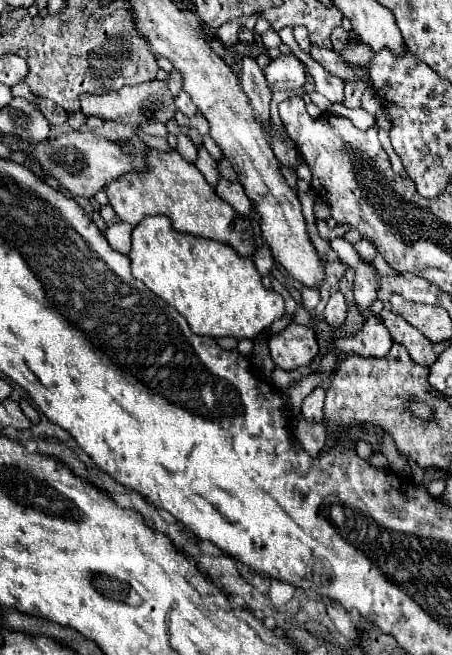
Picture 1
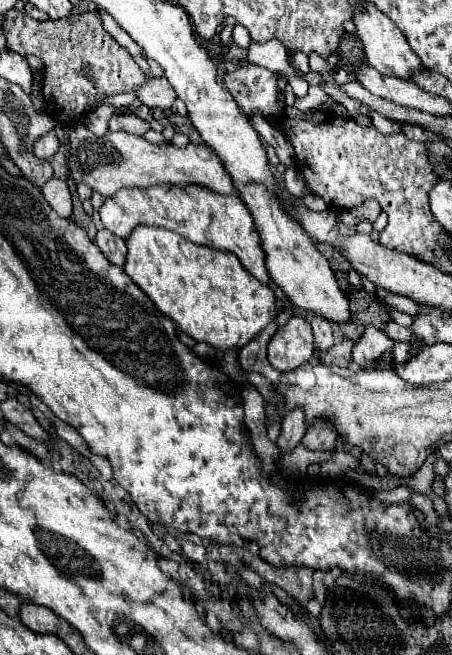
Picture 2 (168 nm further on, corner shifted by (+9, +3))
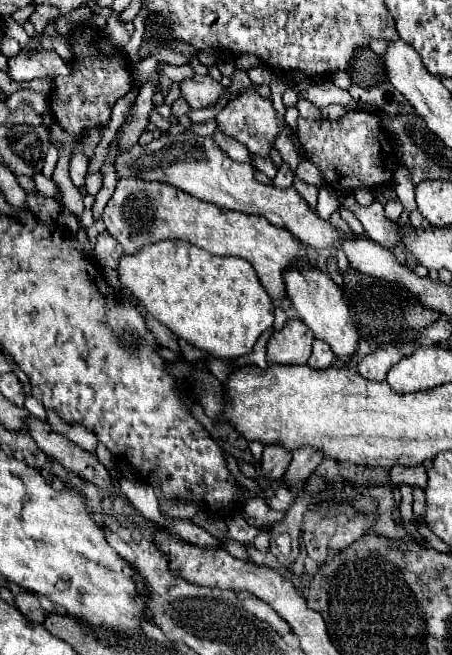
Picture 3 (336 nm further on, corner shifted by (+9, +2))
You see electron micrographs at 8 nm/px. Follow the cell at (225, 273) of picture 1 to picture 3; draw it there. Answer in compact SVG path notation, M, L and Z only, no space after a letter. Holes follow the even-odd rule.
M171 239L147 245L135 255L123 255L117 273L123 289L133 293L157 321L169 327L179 339L185 339L189 345L213 357L235 359L251 353L259 335L273 325L273 301L261 285L255 269L241 257L217 257L189 241Z

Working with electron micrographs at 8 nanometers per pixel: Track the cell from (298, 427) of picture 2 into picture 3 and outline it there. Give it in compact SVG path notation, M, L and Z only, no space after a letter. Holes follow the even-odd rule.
M267 445L261 457L261 477L267 481L277 481L283 477L285 469L289 467L291 451L281 449L277 445Z

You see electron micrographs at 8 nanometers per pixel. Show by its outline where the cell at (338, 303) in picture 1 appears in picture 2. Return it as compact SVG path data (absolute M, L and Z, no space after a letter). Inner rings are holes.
M321 316L311 318L313 326L313 336L315 336L315 348L317 350L327 350L333 346L333 324L327 320L321 320Z

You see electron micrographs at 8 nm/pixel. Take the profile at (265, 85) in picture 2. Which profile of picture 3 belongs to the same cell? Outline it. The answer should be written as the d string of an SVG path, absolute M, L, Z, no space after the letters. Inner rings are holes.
M243 91L237 99L229 101L225 109L217 115L219 131L227 137L233 137L235 141L243 143L253 155L269 157L269 149L275 143L275 137L283 131L283 125L275 119L275 109L269 99L259 97L255 91Z

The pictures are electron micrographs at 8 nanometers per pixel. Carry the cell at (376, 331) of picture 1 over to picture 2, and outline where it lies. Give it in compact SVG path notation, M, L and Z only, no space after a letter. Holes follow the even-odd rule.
M369 326L369 328L365 328L361 338L353 346L353 362L359 368L373 368L375 360L383 352L389 352L393 348L393 344L395 342L383 330Z

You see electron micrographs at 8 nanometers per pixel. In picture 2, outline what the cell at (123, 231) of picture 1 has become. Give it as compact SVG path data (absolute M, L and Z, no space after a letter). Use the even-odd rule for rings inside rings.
M99 230L95 242L111 262L115 262L117 266L123 266L123 262L125 262L125 240L121 240L119 236L113 236L109 230Z

